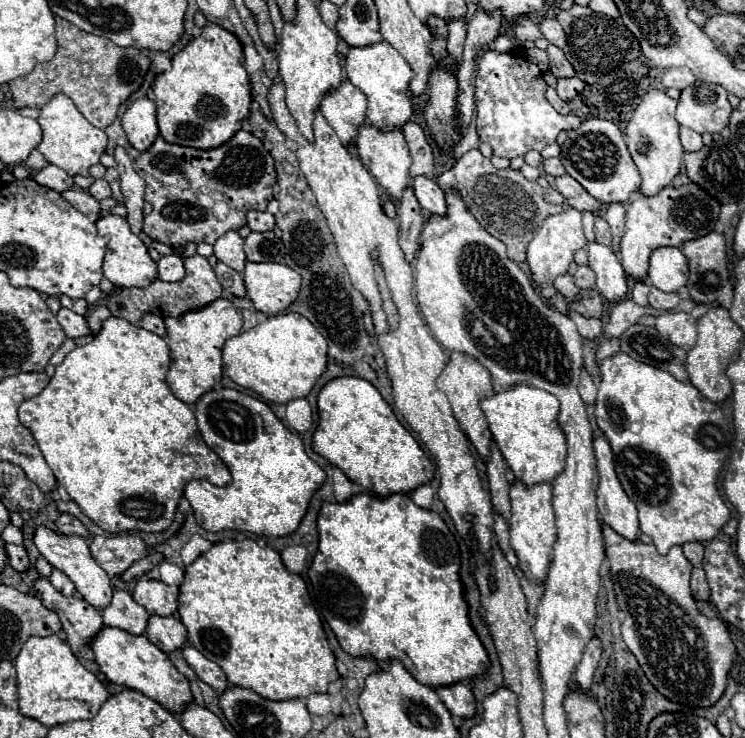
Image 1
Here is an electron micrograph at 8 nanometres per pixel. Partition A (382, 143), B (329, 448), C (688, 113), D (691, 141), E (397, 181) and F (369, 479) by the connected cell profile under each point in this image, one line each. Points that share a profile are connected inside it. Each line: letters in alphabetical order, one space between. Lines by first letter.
A E
B F
C
D

